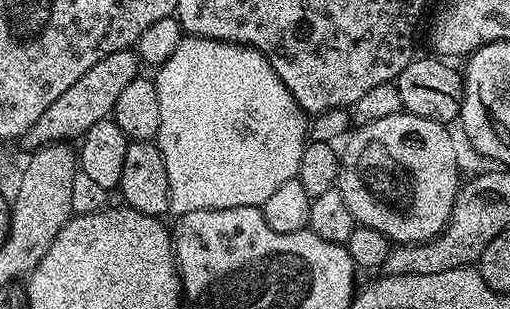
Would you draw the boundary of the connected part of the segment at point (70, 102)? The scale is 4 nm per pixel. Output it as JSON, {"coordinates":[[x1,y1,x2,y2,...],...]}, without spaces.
{"coordinates":[[135,49,114,52,114,56,98,60,98,64,94,64,86,76,81,76,71,88,66,88,66,92,62,92,62,96,58,96,58,100,54,100,46,112,42,112,38,124,26,131,22,139,25,151,38,150,52,142,79,139,91,126,98,124,98,120,111,115,114,104,118,104,118,96,122,96,122,91,137,78,140,69,142,63]]}

